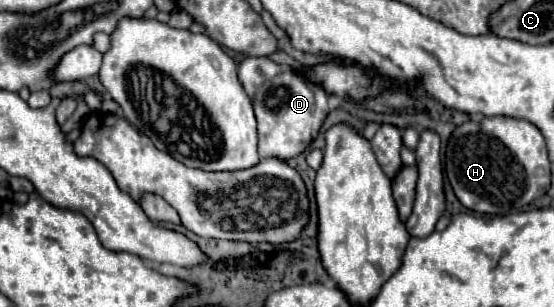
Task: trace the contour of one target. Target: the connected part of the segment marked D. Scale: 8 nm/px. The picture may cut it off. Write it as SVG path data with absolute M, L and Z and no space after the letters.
M246 57L238 67L238 79L254 105L258 119L258 153L280 161L304 153L318 135L326 113L326 91L318 83L306 81L290 65L274 63L270 57Z

